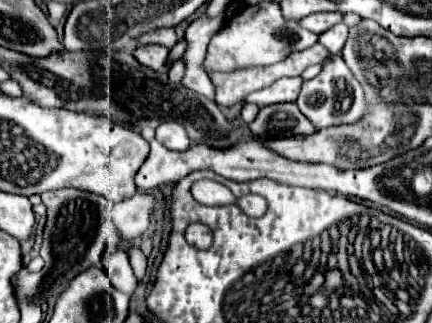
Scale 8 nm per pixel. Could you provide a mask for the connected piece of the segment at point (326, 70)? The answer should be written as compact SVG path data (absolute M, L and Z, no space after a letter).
M340 54L330 56L322 64L322 72L316 78L304 80L296 104L298 104L300 112L304 112L304 116L308 116L308 120L312 120L312 124L318 130L326 128L326 126L334 126L334 124L352 124L366 114L364 92Z

